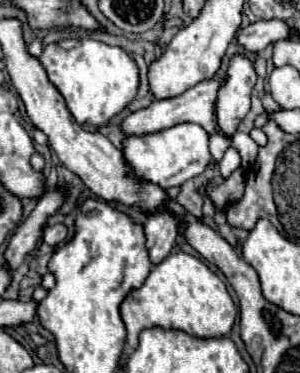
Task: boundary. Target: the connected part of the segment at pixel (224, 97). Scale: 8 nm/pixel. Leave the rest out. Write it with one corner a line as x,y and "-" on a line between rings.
243,54
233,56
227,70
227,82
219,90
217,98
217,126
225,134
225,138
235,136
237,126
249,112
255,80
257,74
253,68
253,60

